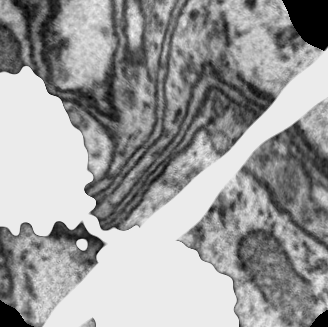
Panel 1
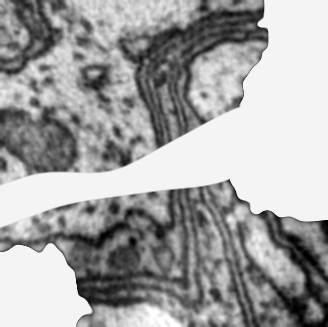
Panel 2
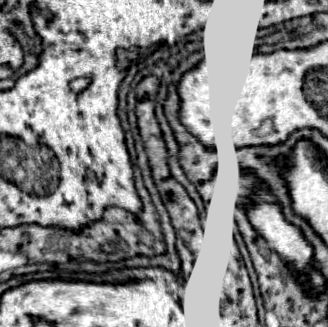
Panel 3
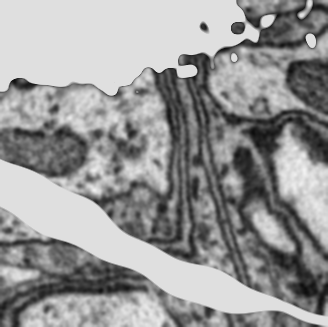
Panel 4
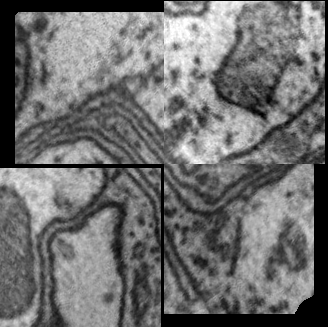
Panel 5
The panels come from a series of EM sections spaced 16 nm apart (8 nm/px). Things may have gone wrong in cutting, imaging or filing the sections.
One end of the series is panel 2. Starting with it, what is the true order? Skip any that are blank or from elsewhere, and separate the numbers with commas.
2, 3, 4, 1, 5

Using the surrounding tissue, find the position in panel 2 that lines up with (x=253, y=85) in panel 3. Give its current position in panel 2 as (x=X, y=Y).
(x=224, y=66)

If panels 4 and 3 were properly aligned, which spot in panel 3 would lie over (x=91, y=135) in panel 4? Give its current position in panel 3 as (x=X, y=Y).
(x=63, y=151)

